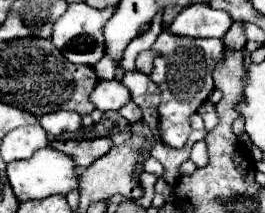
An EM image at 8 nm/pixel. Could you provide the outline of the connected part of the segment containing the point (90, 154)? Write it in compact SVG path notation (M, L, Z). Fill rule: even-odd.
M94 138L94 140L54 140L50 146L58 148L64 154L70 154L78 168L88 168L94 160L104 156L112 148L112 138Z

